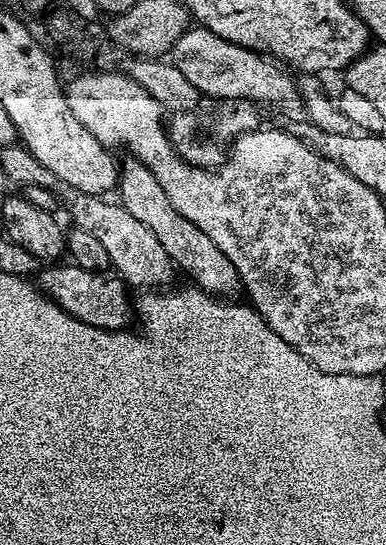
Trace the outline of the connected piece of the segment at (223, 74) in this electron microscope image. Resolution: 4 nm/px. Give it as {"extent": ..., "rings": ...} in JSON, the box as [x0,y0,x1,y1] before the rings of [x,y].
{"extent":[171,24,298,106],"rings":[[[197,24],[185,30],[179,40],[175,40],[171,51],[171,60],[191,84],[206,98],[233,98],[229,100],[240,100],[245,104],[258,104],[257,102],[270,102],[273,106],[289,106],[298,101],[298,83],[294,75],[284,65],[278,64],[272,57],[264,53],[248,50],[246,46],[231,44],[223,40],[223,36],[215,36],[206,26]]]}

